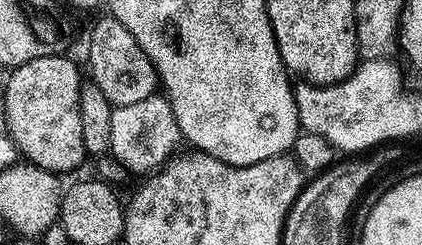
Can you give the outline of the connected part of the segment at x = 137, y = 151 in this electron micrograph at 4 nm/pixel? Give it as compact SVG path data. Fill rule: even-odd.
M159 94L136 104L114 107L111 116L110 155L126 167L131 174L148 175L163 166L174 155L173 148L182 143L181 129L174 118L173 109Z

